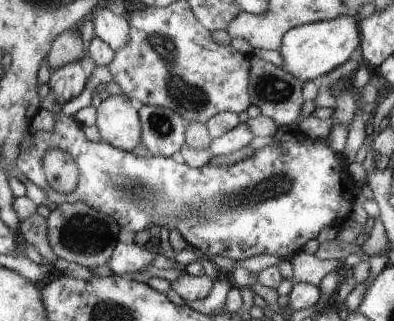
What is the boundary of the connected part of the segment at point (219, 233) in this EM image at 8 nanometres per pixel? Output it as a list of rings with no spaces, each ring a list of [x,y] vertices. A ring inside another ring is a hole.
[[[59,116],[51,132],[39,131],[33,134],[31,147],[21,152],[17,165],[29,182],[43,190],[49,203],[58,205],[84,202],[116,220],[120,228],[134,233],[151,228],[154,224],[161,228],[165,226],[171,232],[177,230],[188,247],[202,256],[228,256],[235,262],[258,254],[283,257],[298,254],[304,244],[317,238],[323,228],[340,227],[345,223],[345,216],[347,212],[351,212],[357,188],[347,172],[347,164],[341,154],[335,154],[319,138],[309,140],[300,131],[294,133],[293,139],[280,143],[280,148],[263,147],[255,151],[251,158],[234,165],[207,164],[192,168],[187,163],[177,163],[172,157],[139,156],[103,141],[87,140],[73,117]],[[51,147],[67,151],[78,166],[78,185],[71,194],[59,194],[47,184],[42,160]]]

